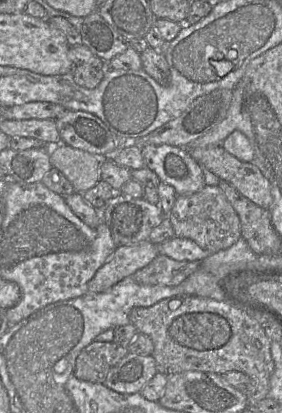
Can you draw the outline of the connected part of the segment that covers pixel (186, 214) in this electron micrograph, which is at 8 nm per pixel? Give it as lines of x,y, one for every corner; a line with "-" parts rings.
205,185
190,195
177,195
169,221
174,237
191,239
210,254
231,247
241,237
240,219
218,185

